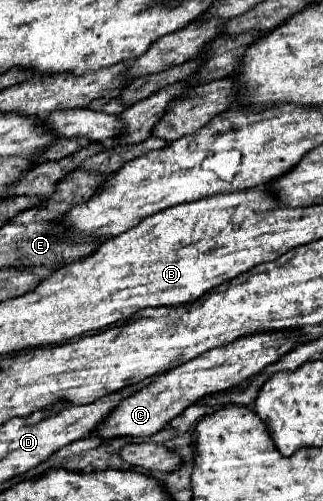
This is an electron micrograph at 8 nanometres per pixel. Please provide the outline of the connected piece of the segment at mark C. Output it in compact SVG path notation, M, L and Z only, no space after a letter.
M272 332L272 334L252 334L250 338L238 338L238 342L230 342L230 346L214 348L198 358L160 374L146 382L140 392L126 396L114 410L108 414L96 428L96 434L102 440L124 438L124 436L152 436L160 432L172 418L180 416L188 406L198 402L200 398L224 390L232 390L254 374L262 372L268 364L276 362L280 356L290 352L296 344L300 344L292 332Z

